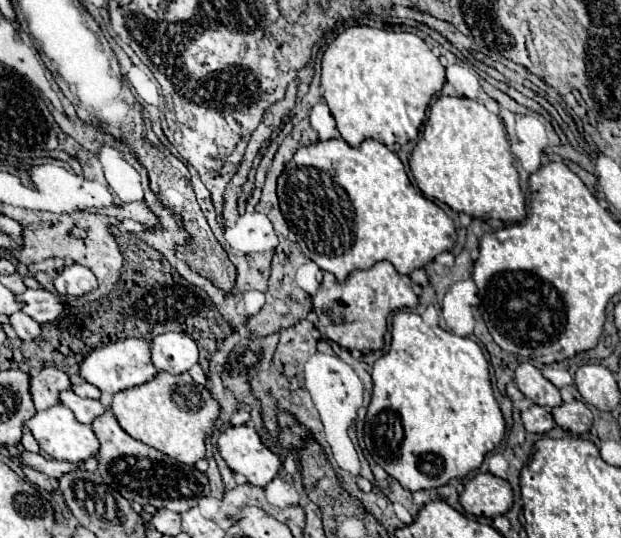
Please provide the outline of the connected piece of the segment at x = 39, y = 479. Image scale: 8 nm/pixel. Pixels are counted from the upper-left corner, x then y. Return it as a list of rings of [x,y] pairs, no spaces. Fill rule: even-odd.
[[[23,466],[23,472],[25,472],[25,476],[27,476],[35,486],[39,486],[39,488],[43,488],[43,490],[47,490],[47,492],[53,490],[53,484],[51,484],[51,478],[49,478],[49,476],[37,472],[37,470],[31,468],[31,466]]]

